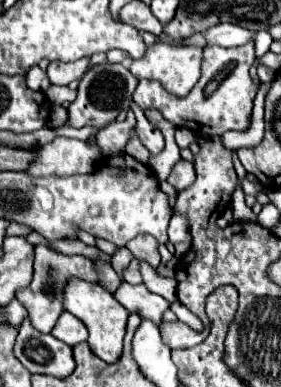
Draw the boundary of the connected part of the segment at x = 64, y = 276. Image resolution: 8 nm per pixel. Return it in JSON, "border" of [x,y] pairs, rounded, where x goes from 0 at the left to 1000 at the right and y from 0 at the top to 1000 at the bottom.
{"border":[[[128,636],[121,641],[128,651],[128,667],[121,667],[121,718],[107,729],[100,744],[57,755],[57,770],[85,786],[85,796],[100,801],[100,817],[107,817],[107,832],[114,842],[149,858],[149,863],[171,863],[206,817],[221,811],[221,744],[228,734],[242,729],[242,718],[256,713],[278,713],[292,724],[320,724],[320,729],[349,729],[349,713],[342,713],[342,698],[335,698],[335,682],[327,672],[299,667],[299,661],[228,661],[214,651],[192,651],[185,641],[171,636]]]}

